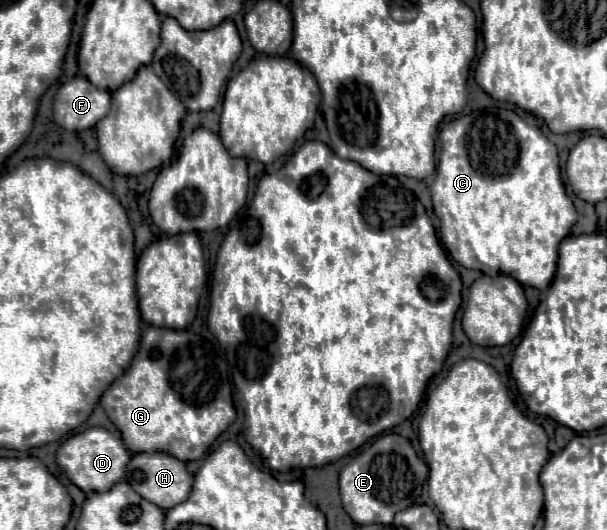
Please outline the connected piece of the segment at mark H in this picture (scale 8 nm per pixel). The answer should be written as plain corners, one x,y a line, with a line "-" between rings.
153,452
153,454
133,454
131,462
127,464
127,476
125,480
131,484
131,488
147,498
149,502
157,504
163,510
169,510
171,506
177,506
179,502
187,500
187,494
191,492
193,486
193,476
187,472
185,462
163,454
163,452

